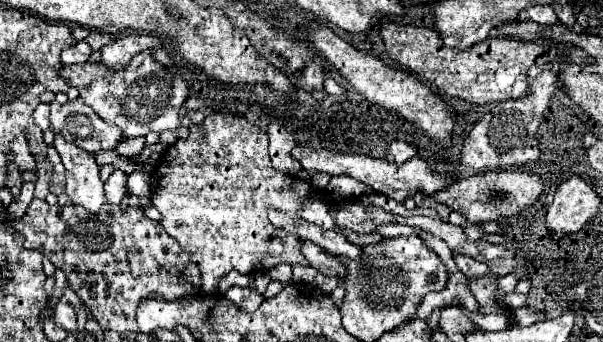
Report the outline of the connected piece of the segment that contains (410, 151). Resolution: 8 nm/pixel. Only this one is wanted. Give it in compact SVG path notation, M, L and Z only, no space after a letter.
M393 141L389 147L389 157L393 159L393 163L405 163L415 157L415 149L405 141Z

